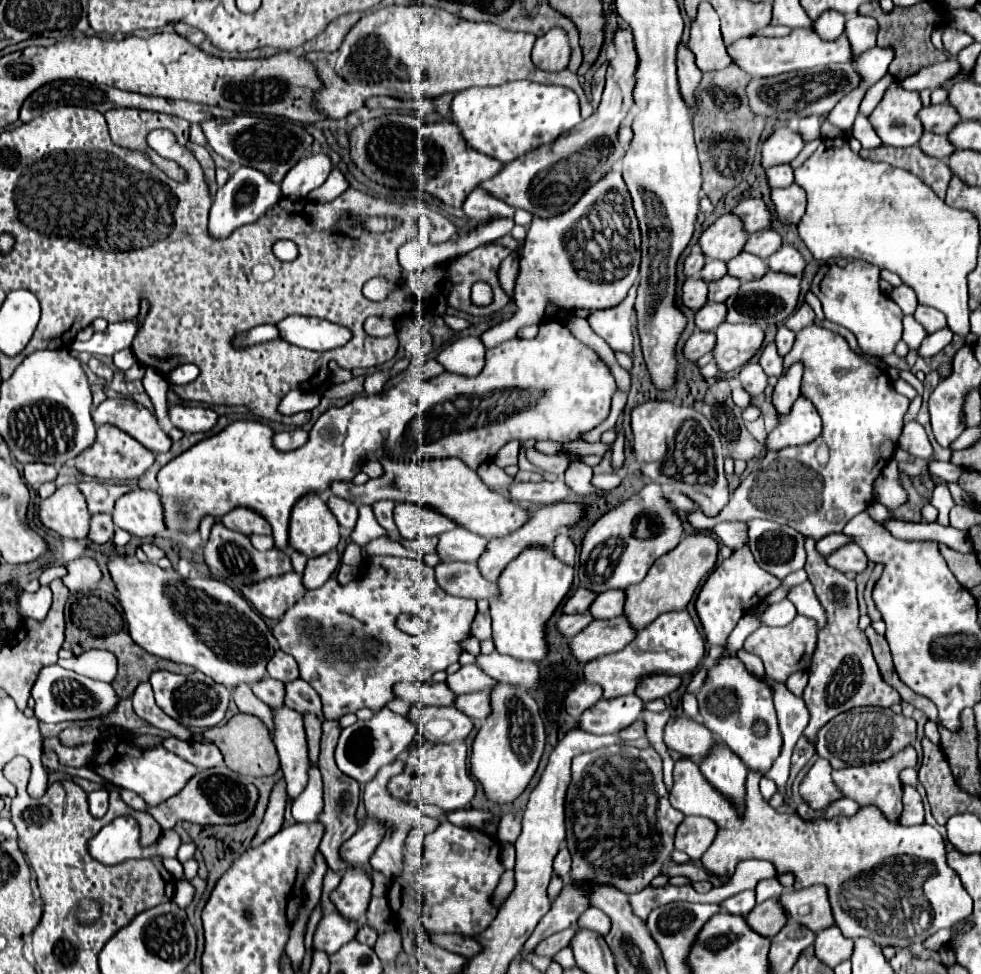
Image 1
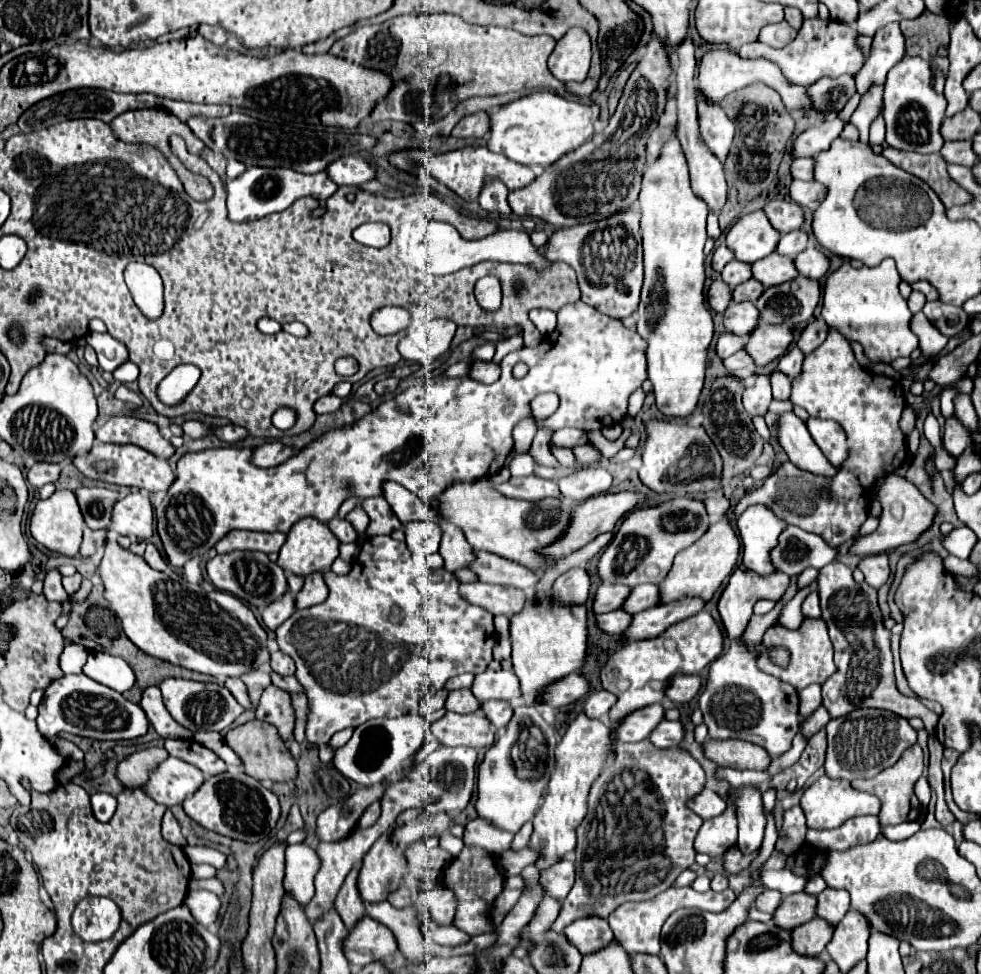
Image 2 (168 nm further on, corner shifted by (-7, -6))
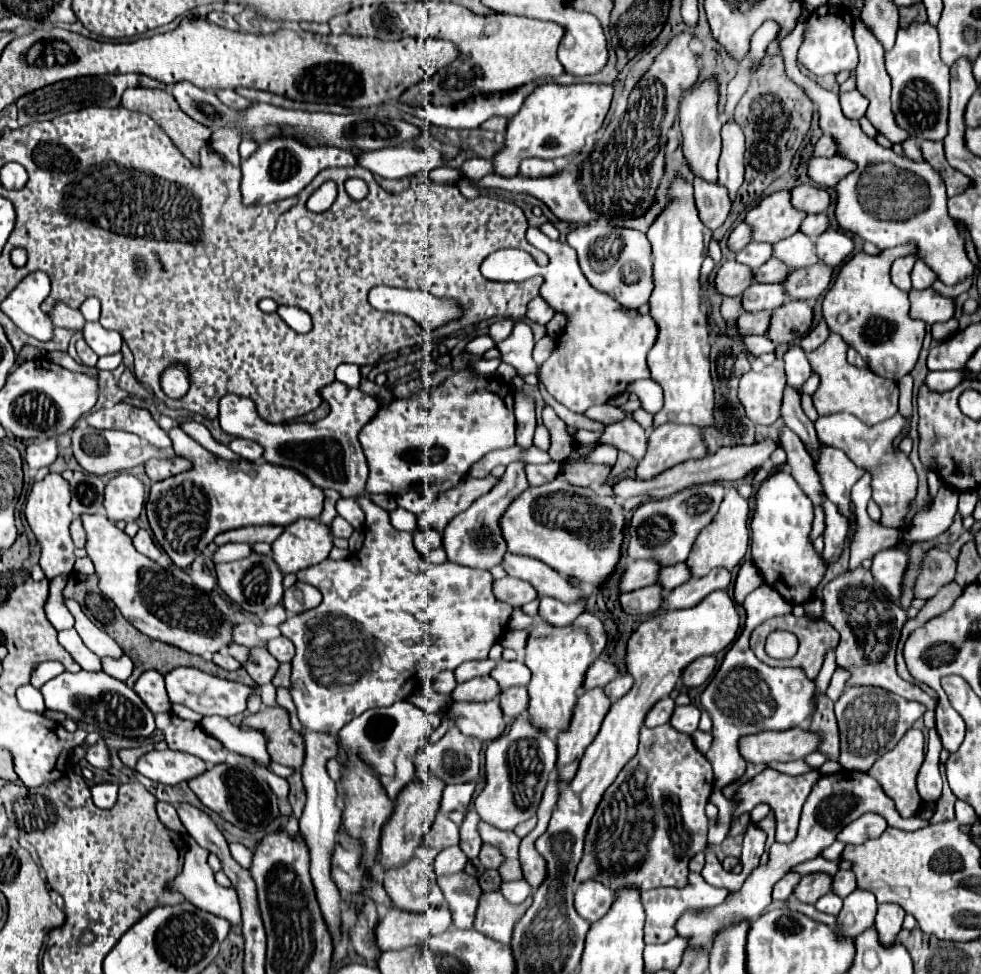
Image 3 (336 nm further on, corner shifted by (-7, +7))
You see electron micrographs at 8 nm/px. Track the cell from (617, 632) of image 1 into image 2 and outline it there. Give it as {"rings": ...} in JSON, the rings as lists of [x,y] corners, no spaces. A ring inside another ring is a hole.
{"rings":[[[683,599],[669,605],[657,605],[647,611],[635,613],[631,617],[631,627],[625,631],[625,641],[639,641],[639,639],[653,639],[659,637],[667,627],[671,627],[677,621],[683,621],[703,609],[703,599]]]}

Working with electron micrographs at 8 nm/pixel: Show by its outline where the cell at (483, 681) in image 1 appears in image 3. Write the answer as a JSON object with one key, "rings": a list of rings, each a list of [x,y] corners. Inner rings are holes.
{"rings":[[[501,660],[491,672],[491,676],[499,682],[503,690],[507,690],[513,686],[527,686],[527,682],[531,680],[531,670],[521,660],[515,660],[515,662]]]}

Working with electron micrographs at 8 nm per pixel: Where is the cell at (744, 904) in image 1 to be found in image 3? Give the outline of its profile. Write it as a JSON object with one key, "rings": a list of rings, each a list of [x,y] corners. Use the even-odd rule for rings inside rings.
{"rings":[[[789,872],[785,878],[781,878],[775,884],[775,888],[773,888],[773,900],[785,900],[785,898],[789,898],[793,894],[795,886],[799,884],[799,880],[801,880],[799,872]]]}

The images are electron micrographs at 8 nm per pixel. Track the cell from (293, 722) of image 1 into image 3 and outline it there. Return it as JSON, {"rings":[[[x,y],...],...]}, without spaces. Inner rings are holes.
{"rings":[[[253,646],[253,648],[249,648],[249,660],[243,664],[243,668],[247,670],[247,674],[259,684],[259,686],[263,686],[263,684],[267,684],[267,682],[271,682],[271,678],[275,676],[275,672],[277,672],[277,666],[279,666],[279,662],[275,662],[275,658],[269,654],[269,650],[267,648],[263,648],[263,646]]]}

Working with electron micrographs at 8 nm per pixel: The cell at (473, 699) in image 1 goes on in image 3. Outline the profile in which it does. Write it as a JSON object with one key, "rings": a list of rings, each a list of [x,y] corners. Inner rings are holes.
{"rings":[[[509,688],[509,690],[503,690],[503,694],[499,696],[499,702],[501,702],[501,710],[507,718],[517,718],[521,712],[527,710],[527,688]]]}

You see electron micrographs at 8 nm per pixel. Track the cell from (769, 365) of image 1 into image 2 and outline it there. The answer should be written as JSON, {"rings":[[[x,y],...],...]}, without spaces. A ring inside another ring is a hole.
{"rings":[[[777,369],[769,375],[769,379],[771,379],[771,387],[773,387],[773,397],[775,397],[775,399],[781,399],[781,401],[789,399],[791,379],[787,379],[787,375],[783,375],[783,373],[777,371]]]}

